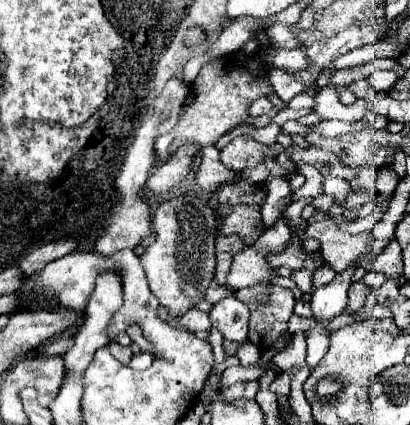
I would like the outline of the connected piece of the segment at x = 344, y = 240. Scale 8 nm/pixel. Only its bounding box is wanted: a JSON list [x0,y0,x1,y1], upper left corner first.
[305,219,371,273]

